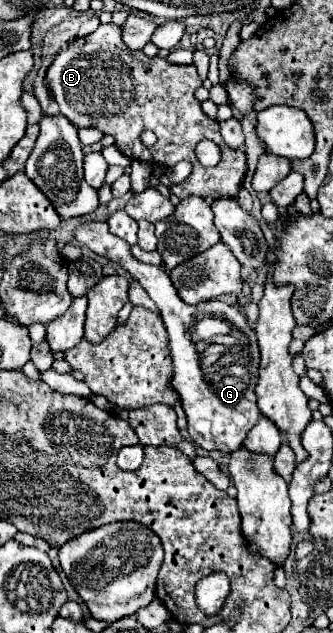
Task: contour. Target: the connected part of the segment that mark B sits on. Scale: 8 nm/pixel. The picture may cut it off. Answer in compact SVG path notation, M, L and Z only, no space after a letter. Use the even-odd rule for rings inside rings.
M100 24L100 28L94 34L76 38L74 42L68 44L66 50L62 50L56 56L56 60L50 64L50 68L46 72L44 86L48 88L52 98L58 102L62 116L66 116L76 128L98 128L102 134L114 136L118 150L126 158L144 160L144 162L166 166L166 168L174 166L180 160L188 160L192 164L192 173L182 183L170 187L170 192L181 200L191 195L212 198L212 200L216 200L218 196L236 198L242 178L246 174L246 156L244 156L244 152L226 148L226 144L222 142L220 130L218 130L218 122L208 118L202 112L200 102L194 96L194 92L202 86L202 78L198 76L198 70L194 64L172 64L160 56L154 56L154 58L144 56L144 62L142 62L142 54L138 58L136 54L132 54L126 48L126 44L122 44L120 26ZM144 130L152 130L158 138L156 144L150 148L146 148L140 142L140 132L144 132ZM202 140L212 140L222 150L222 160L214 168L200 166L200 162L194 154L196 144Z

